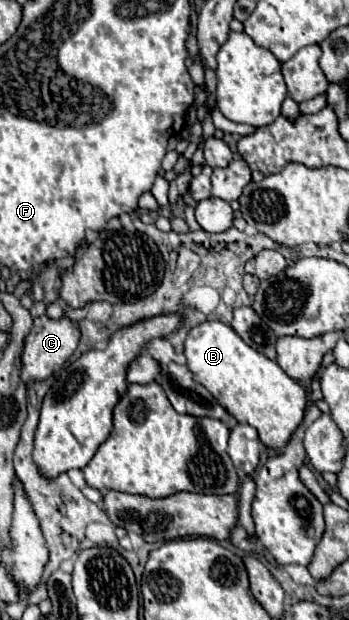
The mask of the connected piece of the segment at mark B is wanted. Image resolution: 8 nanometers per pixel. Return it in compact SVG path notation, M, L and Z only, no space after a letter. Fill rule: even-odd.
M204 321L188 331L184 341L186 365L196 383L202 383L216 401L240 423L252 425L266 447L282 449L304 419L306 393L282 367L246 345L236 331L220 321Z

